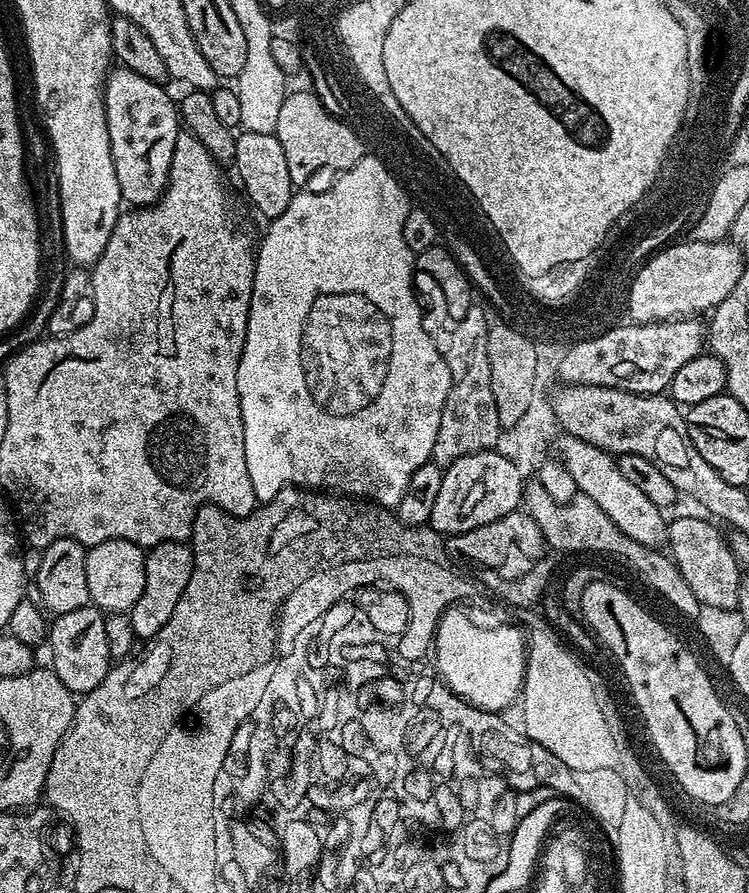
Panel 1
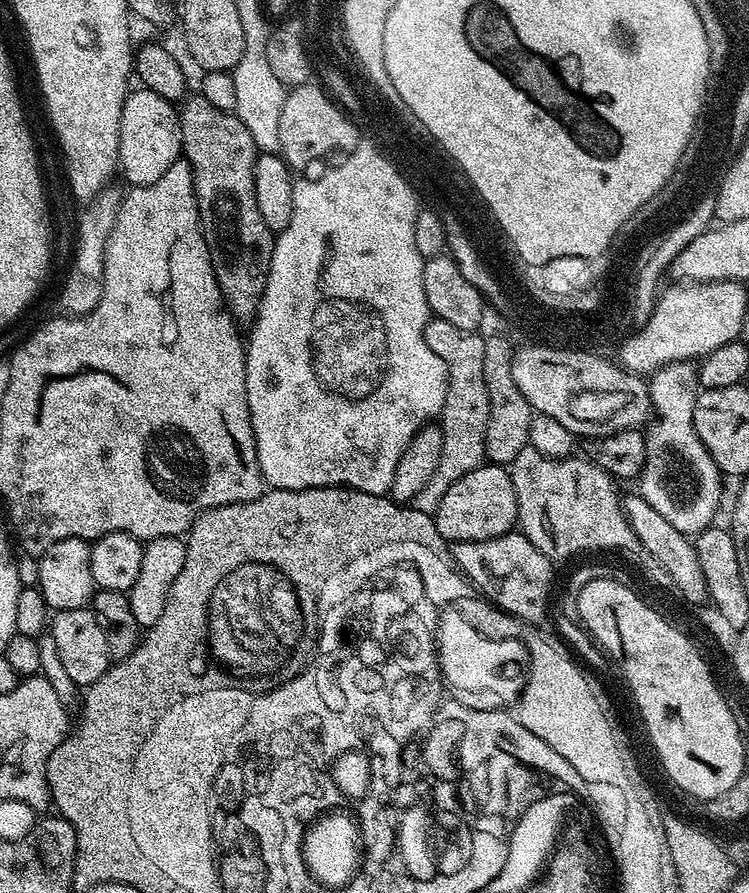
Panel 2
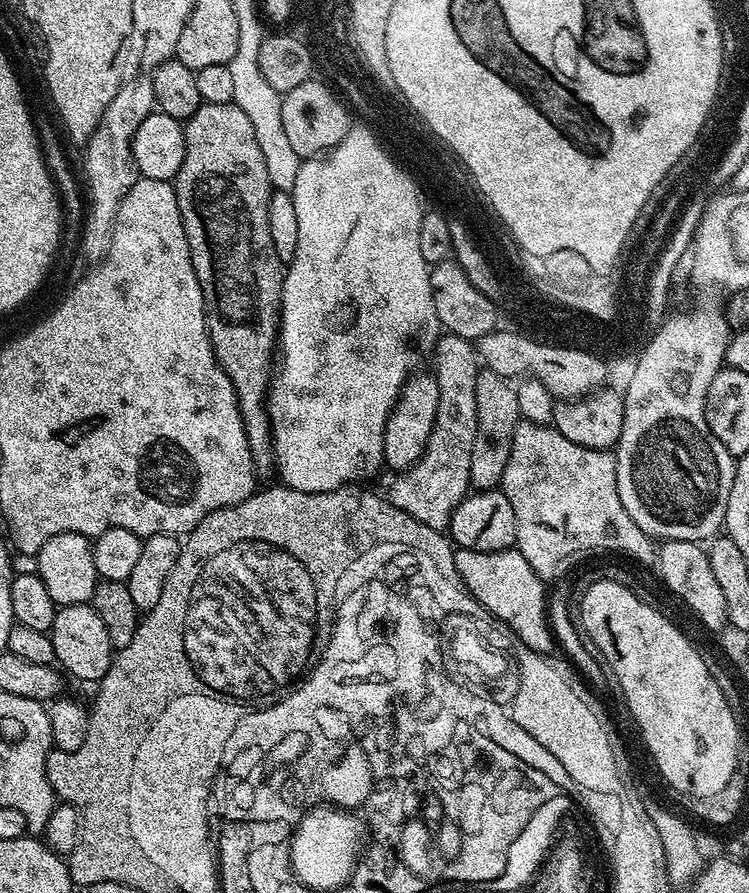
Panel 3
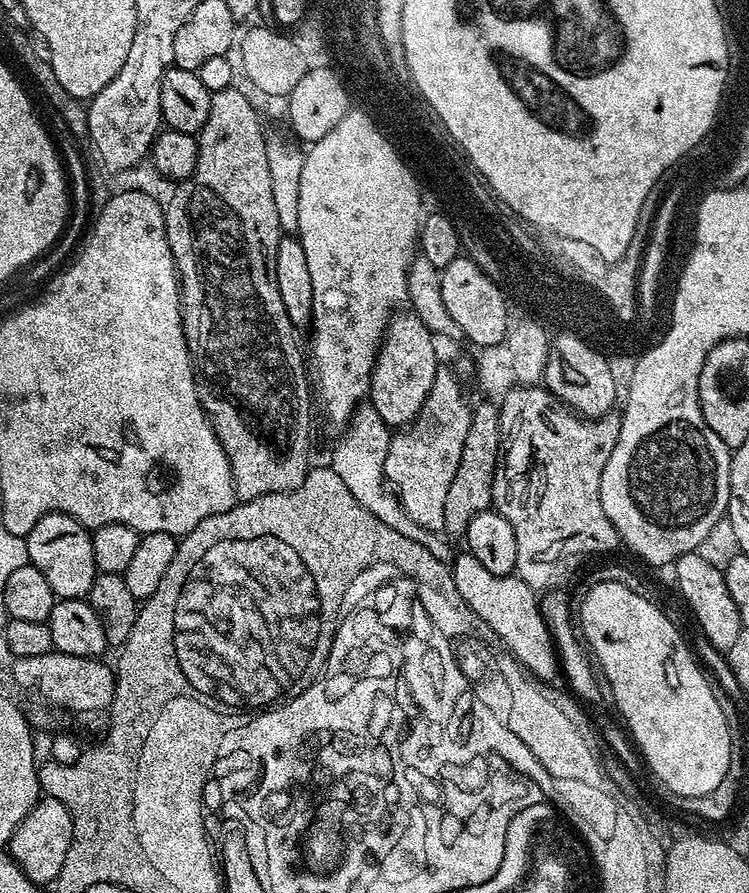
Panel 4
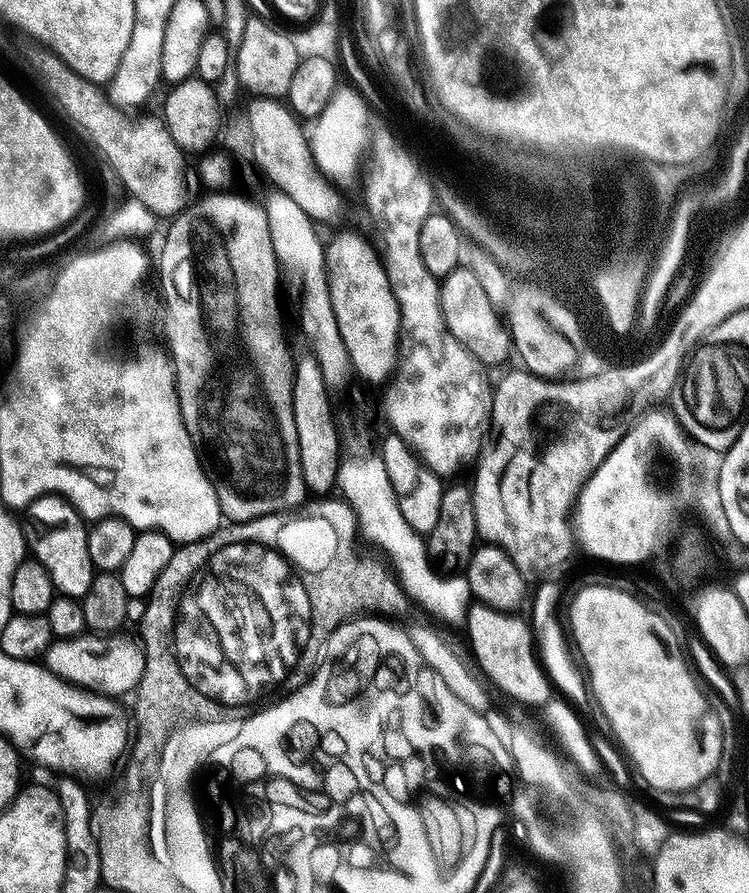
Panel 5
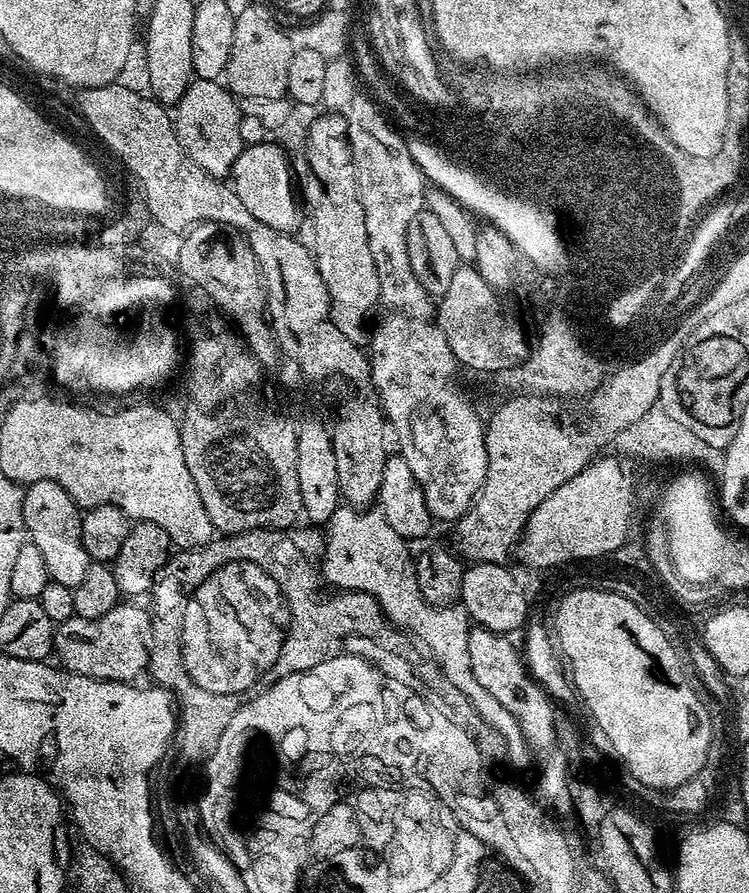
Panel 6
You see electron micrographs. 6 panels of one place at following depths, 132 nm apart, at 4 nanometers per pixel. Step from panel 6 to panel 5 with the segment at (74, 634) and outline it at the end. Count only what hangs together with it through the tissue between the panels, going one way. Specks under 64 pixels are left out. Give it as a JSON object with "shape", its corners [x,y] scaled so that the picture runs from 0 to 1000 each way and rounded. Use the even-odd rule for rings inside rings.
{"shape":[[[113,710],[92,717],[71,716],[56,736],[59,747],[67,749],[100,770],[130,775],[132,779],[162,782],[180,776],[192,754],[192,727],[167,710]]]}

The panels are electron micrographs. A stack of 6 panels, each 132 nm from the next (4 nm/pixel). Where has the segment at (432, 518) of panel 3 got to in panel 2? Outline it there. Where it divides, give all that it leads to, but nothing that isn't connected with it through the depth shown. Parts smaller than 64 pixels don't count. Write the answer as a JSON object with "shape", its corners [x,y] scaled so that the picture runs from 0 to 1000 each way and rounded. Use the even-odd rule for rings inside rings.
{"shape":[[[622,374],[614,381],[606,394],[598,399],[595,450],[585,467],[590,482],[590,513],[585,513],[585,526],[579,526],[579,535],[569,540],[563,551],[549,562],[549,568],[573,576],[582,574],[590,562],[590,553],[595,553],[595,549],[601,549],[601,544],[606,544],[606,540],[611,540],[617,531],[628,531],[628,526],[648,518],[646,492],[654,464],[654,446],[649,441],[649,419],[644,410],[648,377]]]}

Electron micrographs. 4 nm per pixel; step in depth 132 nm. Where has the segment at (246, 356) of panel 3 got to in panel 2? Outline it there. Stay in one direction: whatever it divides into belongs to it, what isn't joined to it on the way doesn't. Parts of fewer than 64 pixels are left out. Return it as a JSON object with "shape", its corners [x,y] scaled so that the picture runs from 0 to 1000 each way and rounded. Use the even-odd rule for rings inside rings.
{"shape":[[[256,106],[239,118],[238,124],[243,175],[256,187],[267,256],[275,267],[275,275],[280,280],[280,293],[286,298],[288,315],[299,330],[299,342],[304,344],[304,351],[316,361],[324,361],[324,358],[335,361],[342,357],[347,335],[355,325],[355,311],[360,302],[366,272],[366,261],[355,253],[355,249],[350,249],[350,240],[344,236],[344,222],[339,222],[339,181],[344,167],[334,146],[323,141],[314,125],[291,123],[291,119],[275,114],[272,108]]]}

